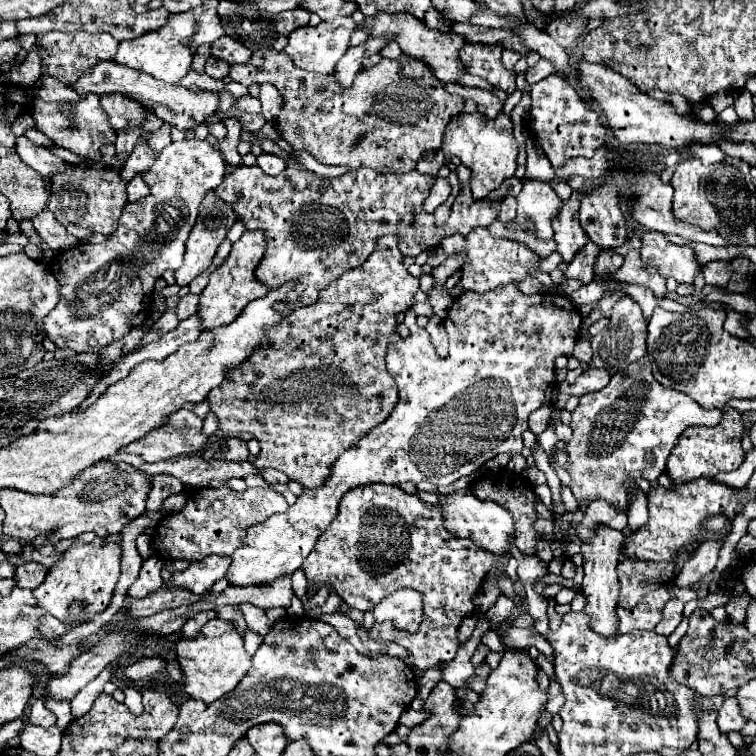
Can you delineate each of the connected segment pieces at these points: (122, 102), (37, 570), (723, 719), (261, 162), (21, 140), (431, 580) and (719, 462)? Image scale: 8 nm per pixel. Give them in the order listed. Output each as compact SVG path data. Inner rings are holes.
M104 93L104 97L100 97L100 105L114 129L138 127L142 123L142 107L134 99L128 99L120 93Z
M32 561L32 563L22 563L22 565L16 565L16 575L14 575L14 579L18 581L20 587L34 591L34 589L44 581L46 571L48 571L48 569L46 569L42 563L36 563L36 561Z
M728 697L724 705L718 709L718 727L722 733L740 731L746 725L744 715L740 713L740 703L734 697Z
M262 153L262 155L258 157L258 167L260 167L264 173L278 175L278 173L286 167L286 163L284 163L284 159L280 159L278 155L272 155L272 153Z
M16 137L16 153L20 155L20 159L30 165L32 169L36 169L40 175L48 177L50 173L56 173L60 169L66 169L66 163L58 157L54 157L50 151L46 151L44 147L34 145L28 137Z
M376 483L350 489L342 497L336 519L320 535L314 551L306 557L302 569L306 571L306 577L310 581L322 581L332 585L336 593L344 599L344 603L348 603L358 611L370 611L382 597L400 587L414 587L422 591L426 615L418 633L408 635L394 627L372 627L370 637L394 641L406 647L414 657L414 667L426 671L430 667L436 667L438 663L448 663L456 656L458 651L456 631L462 619L474 611L476 591L480 589L484 575L490 571L492 565L494 565L492 553L480 549L474 541L456 537L444 529L444 517L440 505L428 507L418 495L406 493L398 485Z
M726 409L722 421L716 427L690 427L682 433L680 441L672 449L668 457L668 475L674 483L682 485L700 477L714 477L722 471L734 471L744 463L744 449L742 449L742 433L744 421L736 409Z

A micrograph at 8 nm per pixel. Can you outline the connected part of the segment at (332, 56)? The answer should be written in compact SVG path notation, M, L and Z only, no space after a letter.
M338 17L334 21L322 21L316 27L312 27L312 25L298 27L290 33L284 53L288 53L292 57L292 61L298 69L324 73L324 75L334 73L336 63L346 53L346 49L350 47L350 35L354 29L356 29L356 23L352 17Z

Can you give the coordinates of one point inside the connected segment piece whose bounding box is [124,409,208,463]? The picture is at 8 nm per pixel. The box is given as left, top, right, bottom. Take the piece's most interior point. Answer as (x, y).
(182, 434)

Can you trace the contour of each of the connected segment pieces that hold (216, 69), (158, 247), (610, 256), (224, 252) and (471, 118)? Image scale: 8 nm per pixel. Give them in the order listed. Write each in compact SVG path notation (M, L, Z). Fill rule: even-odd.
M210 57L208 63L206 63L206 73L214 79L224 79L228 77L228 71L230 71L230 65L228 61L220 61L218 57Z
M184 139L170 143L156 163L144 171L150 195L124 207L120 225L108 241L100 245L80 243L54 257L54 277L62 287L60 303L44 319L46 335L58 347L100 351L114 339L122 339L132 327L144 323L152 311L156 279L164 271L176 271L182 265L184 245L198 217L198 203L208 189L220 185L224 175L224 157L208 141ZM86 301L92 301L92 305L88 307Z
M602 249L600 251L600 255L596 257L596 271L610 271L610 273L614 273L620 265L622 265L622 255L620 253L610 253L612 249Z
M225 239L218 247L218 250L213 258L212 264L209 268L210 271L218 268L229 255L232 248L232 243L228 239Z
M500 111L496 119L486 119L480 113L460 113L452 117L444 131L442 151L446 157L460 157L460 161L472 169L472 193L474 199L484 199L504 179L514 177L518 143L512 131L512 119Z

